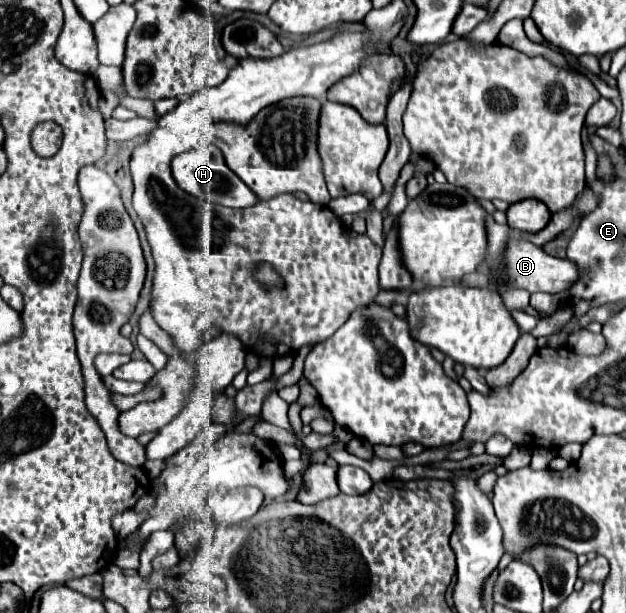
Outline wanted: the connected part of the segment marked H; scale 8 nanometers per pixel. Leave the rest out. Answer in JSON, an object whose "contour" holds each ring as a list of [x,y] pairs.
{"contour":[[[213,144],[179,154],[171,164],[171,172],[181,190],[185,190],[187,194],[193,194],[195,198],[203,198],[211,204],[247,208],[247,206],[253,206],[255,202],[259,202],[259,198],[253,196],[253,192],[249,192],[249,188],[245,188],[245,184],[241,184],[241,180],[237,180],[237,176],[233,176],[233,172],[229,172],[229,168],[225,168],[221,150],[215,148]]]}

